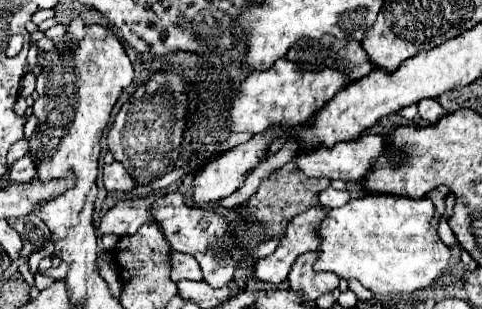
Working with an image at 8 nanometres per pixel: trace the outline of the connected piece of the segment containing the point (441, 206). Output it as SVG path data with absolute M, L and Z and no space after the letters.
M439 186L437 190L431 190L429 194L427 194L427 198L435 204L435 208L437 208L437 216L435 216L435 226L437 226L437 222L439 222L439 218L441 218L441 214L443 214L443 210L445 210L445 196L447 196L447 188L445 186Z

